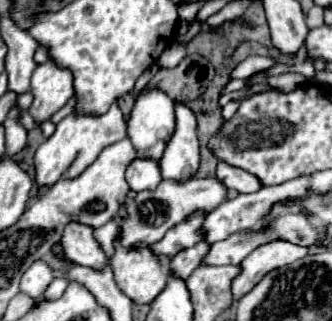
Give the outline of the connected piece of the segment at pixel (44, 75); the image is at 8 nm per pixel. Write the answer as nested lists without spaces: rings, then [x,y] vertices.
[[[51,60],[37,66],[31,76],[31,94],[33,102],[29,106],[29,114],[37,124],[43,124],[73,96],[71,72],[61,70]]]

